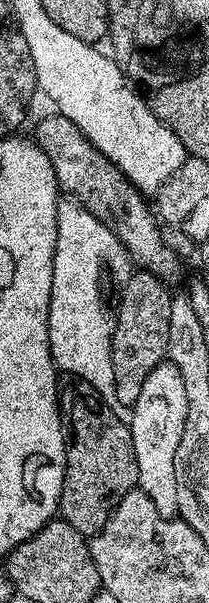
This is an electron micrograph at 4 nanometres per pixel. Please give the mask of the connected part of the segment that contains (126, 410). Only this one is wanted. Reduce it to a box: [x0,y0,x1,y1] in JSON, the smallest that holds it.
[49,200,133,422]

